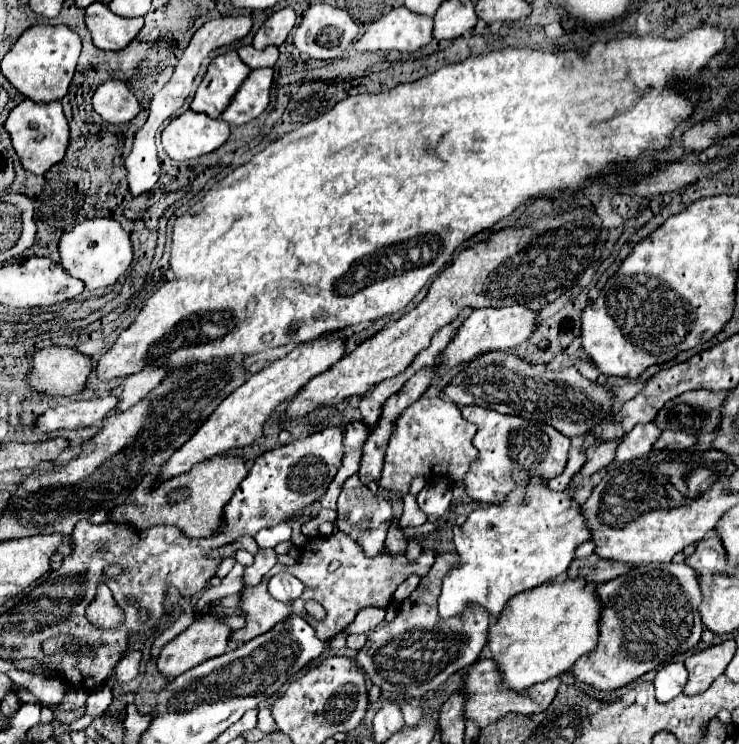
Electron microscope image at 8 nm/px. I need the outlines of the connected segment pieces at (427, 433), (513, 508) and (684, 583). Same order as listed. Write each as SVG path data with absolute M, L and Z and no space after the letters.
M419 398L395 420L379 484L393 500L401 500L401 496L409 492L409 484L415 476L425 476L427 480L449 478L455 484L463 484L471 460L477 458L473 446L475 432L477 426L461 416L457 404L443 398Z
M539 476L517 484L501 504L489 504L469 514L463 526L453 528L459 554L459 568L443 578L439 616L459 616L471 602L481 604L493 618L499 618L505 604L519 592L551 582L567 572L575 550L591 540L591 530L567 492L549 490Z
M639 564L615 580L595 586L601 598L599 642L595 650L581 656L571 672L577 682L589 684L599 692L613 692L637 680L649 670L685 654L701 638L699 622L699 582L695 570L683 564Z

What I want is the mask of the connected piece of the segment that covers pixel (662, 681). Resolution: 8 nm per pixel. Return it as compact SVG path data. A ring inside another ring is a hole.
M675 662L675 664L667 664L663 666L655 680L653 680L653 686L655 686L655 698L665 704L669 700L673 700L675 696L679 696L683 692L687 684L687 670L681 662Z

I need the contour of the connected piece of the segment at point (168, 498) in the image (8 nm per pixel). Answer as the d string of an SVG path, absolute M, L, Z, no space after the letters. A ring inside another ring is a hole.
M213 456L195 464L189 472L169 478L157 486L153 486L155 474L149 474L147 478L143 478L141 486L131 490L127 500L111 512L109 522L131 522L137 530L147 530L155 524L171 524L187 536L209 538L211 534L221 530L223 510L239 488L239 484L243 482L243 478L247 476L245 462L247 460L239 456Z

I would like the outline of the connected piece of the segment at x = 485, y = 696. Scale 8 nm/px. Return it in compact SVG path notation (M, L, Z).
M483 658L483 660L475 662L463 678L461 692L467 696L465 706L463 706L463 718L473 720L479 728L485 728L489 724L499 722L507 714L525 714L527 716L527 714L533 714L533 712L543 712L543 708L547 708L551 704L551 700L555 698L557 688L559 688L559 678L547 680L539 686L531 686L531 690L525 690L523 694L503 690L499 686L499 672L497 672L495 662L491 658Z

